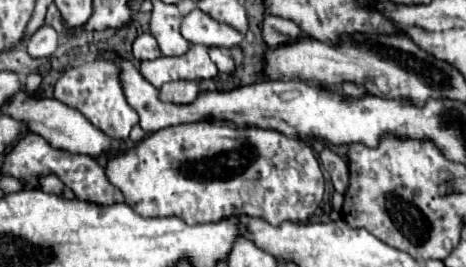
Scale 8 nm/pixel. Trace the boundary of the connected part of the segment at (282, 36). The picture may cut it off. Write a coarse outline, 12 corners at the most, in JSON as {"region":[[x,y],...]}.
{"region":[[265,16],[263,40],[267,46],[295,42],[303,32],[291,20]]}

